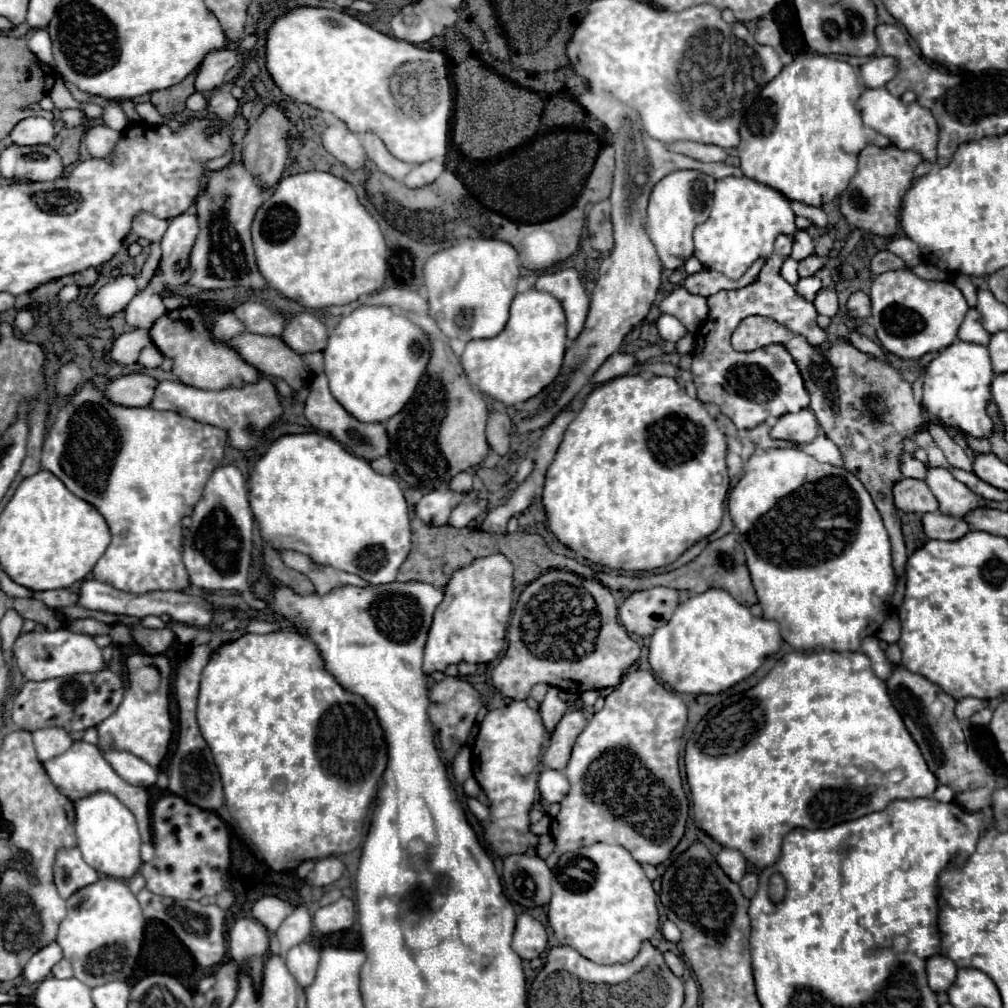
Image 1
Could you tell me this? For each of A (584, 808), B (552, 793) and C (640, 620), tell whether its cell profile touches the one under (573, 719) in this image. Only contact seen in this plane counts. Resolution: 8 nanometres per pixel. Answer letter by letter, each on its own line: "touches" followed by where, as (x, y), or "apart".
A: touches (574, 744)
B: touches (552, 768)
C: apart

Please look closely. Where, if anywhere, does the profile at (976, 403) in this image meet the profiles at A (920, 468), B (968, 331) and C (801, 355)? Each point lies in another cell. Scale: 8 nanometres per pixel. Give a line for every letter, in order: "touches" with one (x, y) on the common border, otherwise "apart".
A: apart
B: touches (971, 342)
C: touches (925, 409)

